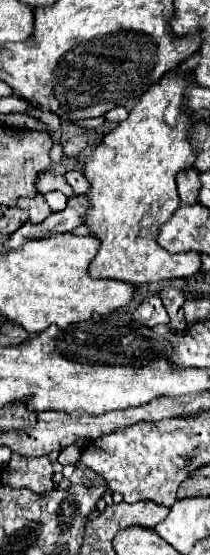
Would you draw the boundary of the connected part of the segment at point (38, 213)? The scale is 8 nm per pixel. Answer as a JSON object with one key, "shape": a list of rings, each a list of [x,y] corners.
{"shape":[[[37,194],[37,196],[33,196],[33,198],[21,198],[21,200],[17,202],[17,206],[29,212],[33,224],[43,222],[43,220],[51,214],[51,208],[49,208],[49,204],[45,202],[45,198],[43,198],[41,194]]]}

